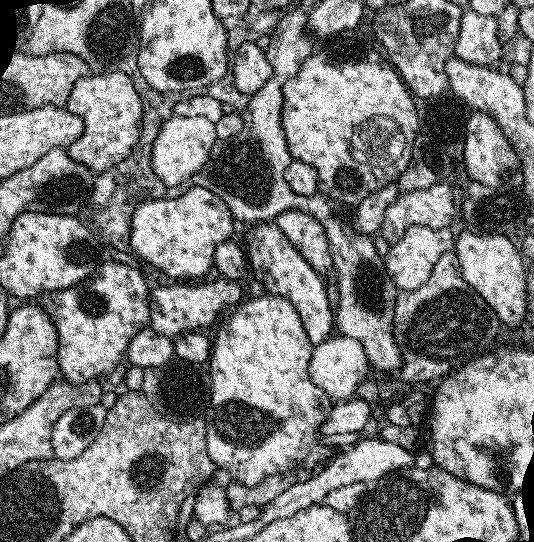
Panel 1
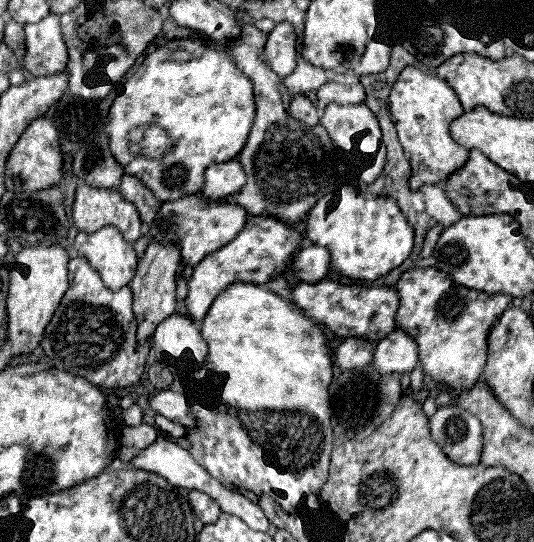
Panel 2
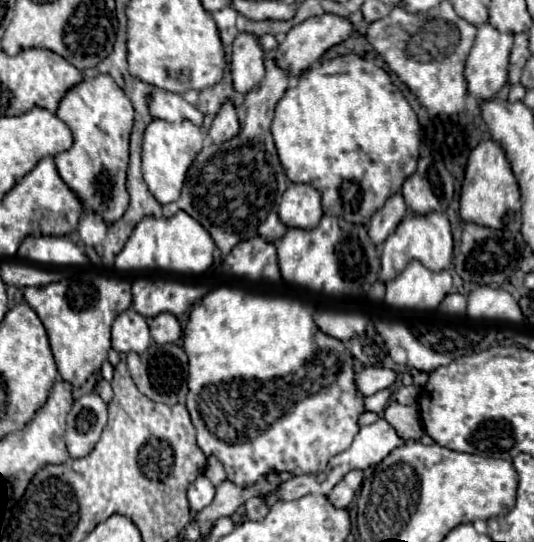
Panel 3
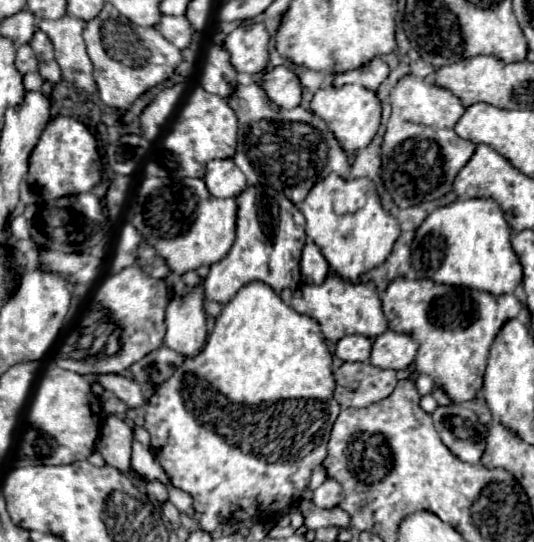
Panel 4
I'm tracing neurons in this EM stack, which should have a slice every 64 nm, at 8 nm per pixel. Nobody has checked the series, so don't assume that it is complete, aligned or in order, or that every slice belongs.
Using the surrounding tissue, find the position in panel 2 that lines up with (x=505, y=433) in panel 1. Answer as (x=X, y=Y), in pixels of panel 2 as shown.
(x=29, y=441)

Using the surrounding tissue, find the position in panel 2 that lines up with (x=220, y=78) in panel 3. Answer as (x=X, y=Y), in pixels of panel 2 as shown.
(x=305, y=57)

